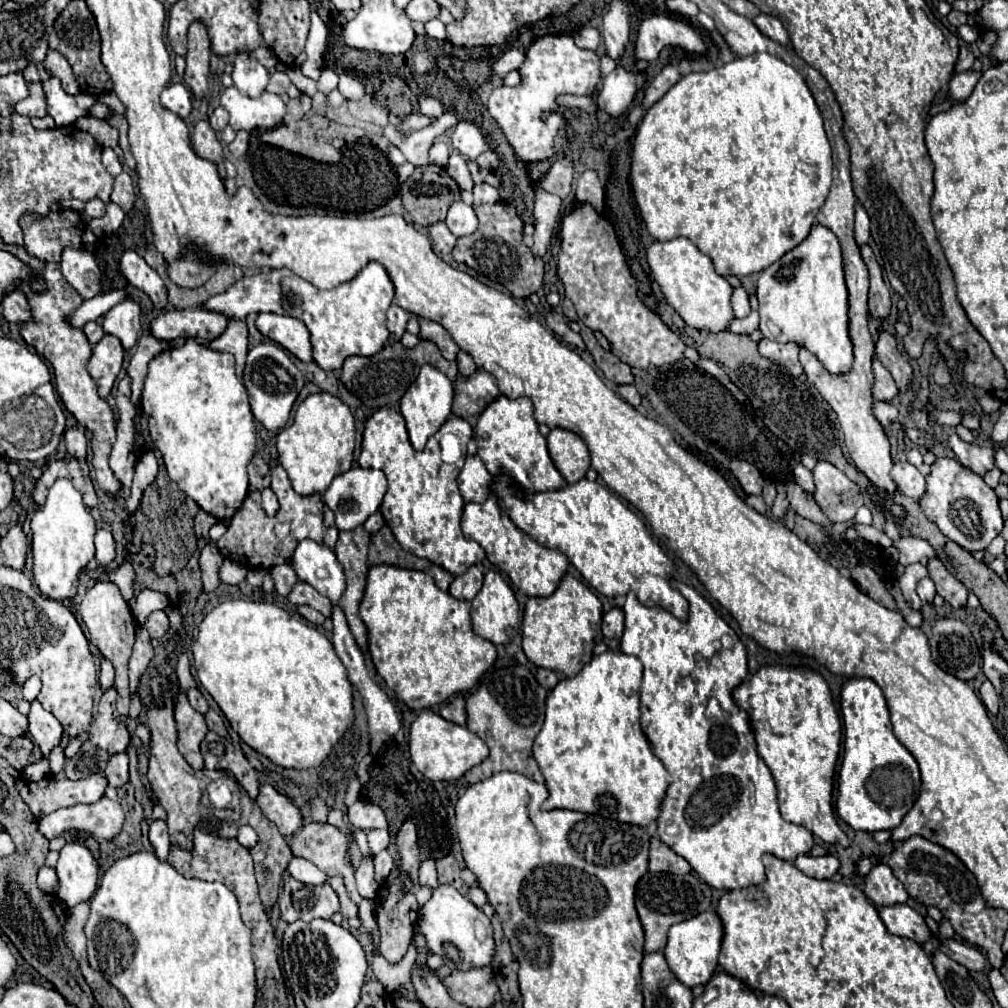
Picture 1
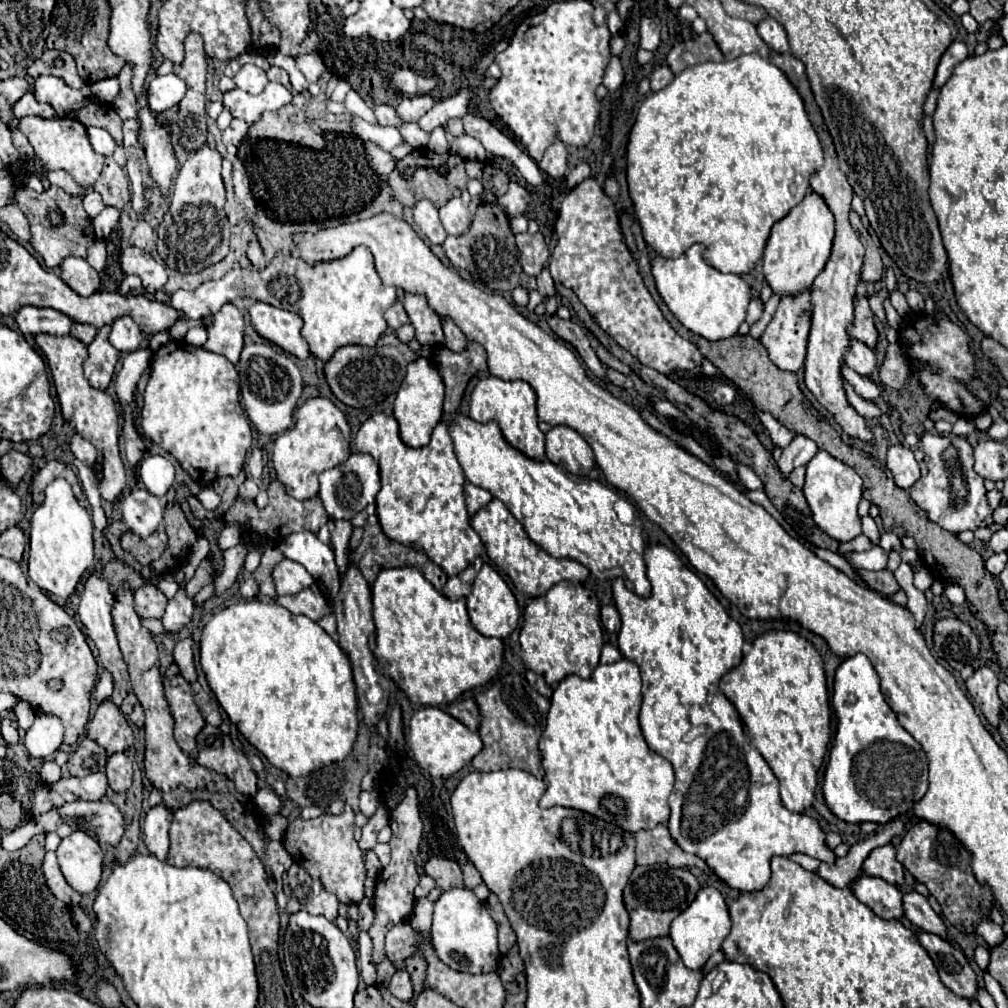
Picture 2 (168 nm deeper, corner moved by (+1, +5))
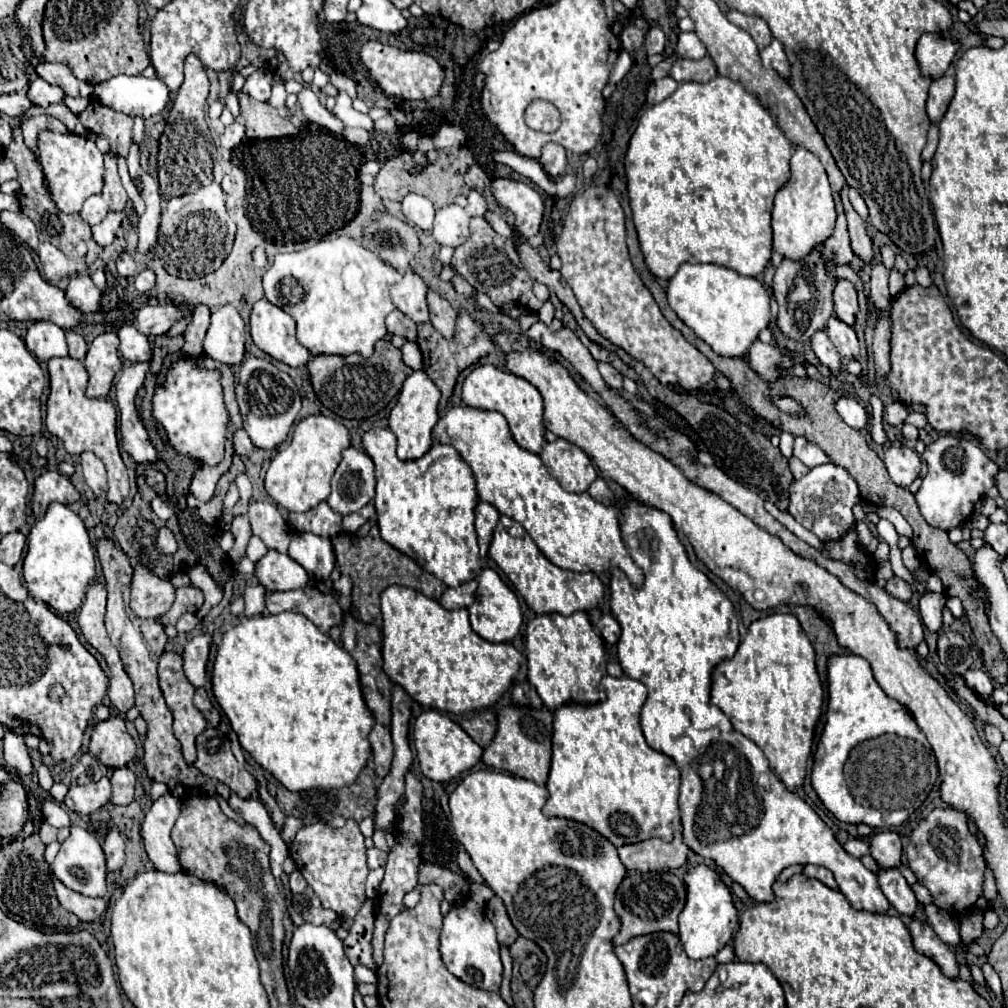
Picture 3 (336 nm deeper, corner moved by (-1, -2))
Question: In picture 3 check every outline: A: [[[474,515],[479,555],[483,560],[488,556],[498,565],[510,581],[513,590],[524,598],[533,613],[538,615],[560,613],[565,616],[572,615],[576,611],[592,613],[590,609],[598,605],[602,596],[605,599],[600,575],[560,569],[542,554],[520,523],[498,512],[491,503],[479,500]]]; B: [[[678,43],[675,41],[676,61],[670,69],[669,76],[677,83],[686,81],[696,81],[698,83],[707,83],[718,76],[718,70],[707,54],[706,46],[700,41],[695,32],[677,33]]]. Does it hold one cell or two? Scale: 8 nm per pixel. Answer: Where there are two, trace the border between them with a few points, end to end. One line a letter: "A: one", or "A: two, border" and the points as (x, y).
A: two, border (500, 513), (490, 537), (486, 551), (487, 555)
B: two, border (707, 54), (696, 59), (677, 56)

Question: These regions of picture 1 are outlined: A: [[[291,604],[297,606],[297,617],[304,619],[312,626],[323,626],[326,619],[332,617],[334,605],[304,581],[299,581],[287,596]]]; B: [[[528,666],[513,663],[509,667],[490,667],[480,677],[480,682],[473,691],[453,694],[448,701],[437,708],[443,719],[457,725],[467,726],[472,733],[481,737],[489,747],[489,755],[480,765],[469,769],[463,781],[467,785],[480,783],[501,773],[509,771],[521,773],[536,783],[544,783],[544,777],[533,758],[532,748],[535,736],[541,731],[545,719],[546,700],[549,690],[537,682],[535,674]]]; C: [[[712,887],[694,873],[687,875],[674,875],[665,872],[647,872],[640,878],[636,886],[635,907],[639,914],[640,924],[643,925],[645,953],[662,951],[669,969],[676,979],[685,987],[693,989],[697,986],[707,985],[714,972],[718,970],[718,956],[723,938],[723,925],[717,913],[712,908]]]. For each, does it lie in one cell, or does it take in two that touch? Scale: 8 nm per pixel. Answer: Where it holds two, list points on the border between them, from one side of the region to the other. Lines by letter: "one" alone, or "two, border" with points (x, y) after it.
A: two, border (297, 606), (308, 604), (316, 608), (326, 618)
B: two, border (466, 695), (464, 703), (466, 725)
C: two, border (712, 909), (703, 910), (695, 916), (673, 924), (667, 931), (667, 940), (663, 951)

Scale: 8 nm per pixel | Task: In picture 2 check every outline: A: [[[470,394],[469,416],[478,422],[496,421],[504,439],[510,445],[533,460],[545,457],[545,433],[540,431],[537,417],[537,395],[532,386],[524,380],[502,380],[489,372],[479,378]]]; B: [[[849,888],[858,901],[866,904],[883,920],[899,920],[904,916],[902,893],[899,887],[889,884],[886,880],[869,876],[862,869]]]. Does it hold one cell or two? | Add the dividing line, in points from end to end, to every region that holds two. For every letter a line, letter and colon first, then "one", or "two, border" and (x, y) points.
A: one
B: one

